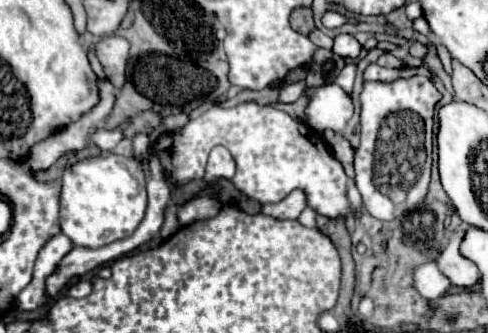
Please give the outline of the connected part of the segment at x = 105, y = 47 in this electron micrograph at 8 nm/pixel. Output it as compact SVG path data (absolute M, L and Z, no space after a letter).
M108 36L102 38L100 42L96 42L92 46L96 58L100 60L106 80L110 80L116 88L122 88L126 82L126 60L128 60L128 40L120 38L120 36Z

